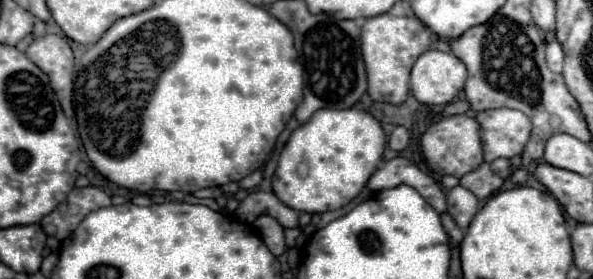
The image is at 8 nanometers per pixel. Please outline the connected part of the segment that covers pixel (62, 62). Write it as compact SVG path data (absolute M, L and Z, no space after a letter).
M43 35L29 45L25 55L39 69L43 69L43 73L49 75L51 87L55 89L63 111L71 115L73 51L69 47L69 39L61 35Z

